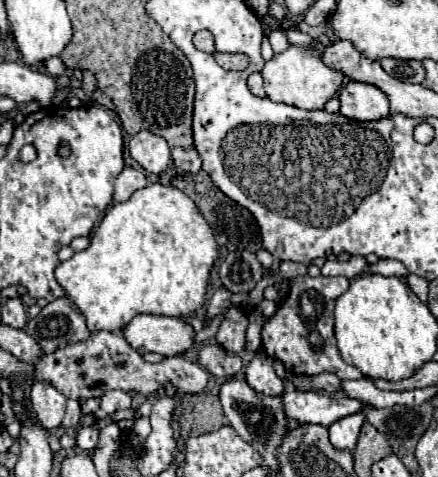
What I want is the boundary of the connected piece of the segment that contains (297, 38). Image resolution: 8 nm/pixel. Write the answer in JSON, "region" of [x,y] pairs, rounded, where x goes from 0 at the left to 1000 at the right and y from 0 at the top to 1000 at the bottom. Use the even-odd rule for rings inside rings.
{"region":[[[658,61],[658,65],[653,65],[653,73],[658,73],[658,82],[662,82],[662,90],[667,90],[667,94],[708,94],[708,90],[712,90],[712,78],[708,78],[708,73],[699,73],[699,69],[689,69],[689,65]]]}

